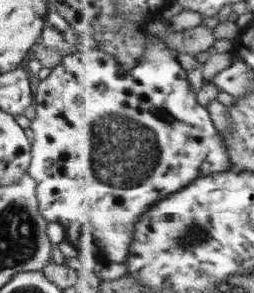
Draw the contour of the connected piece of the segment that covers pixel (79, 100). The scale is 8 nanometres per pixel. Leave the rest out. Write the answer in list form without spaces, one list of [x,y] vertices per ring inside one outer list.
[[[151,38],[146,43],[146,56],[143,56],[127,73],[123,73],[119,63],[113,61],[113,59],[109,59],[109,61],[91,61],[91,59],[83,61],[77,55],[67,53],[55,67],[50,68],[47,77],[38,82],[32,94],[35,116],[30,119],[29,127],[31,133],[33,133],[33,142],[30,146],[30,158],[25,173],[35,180],[39,213],[48,222],[59,223],[63,227],[64,251],[69,257],[83,261],[90,260],[91,264],[100,266],[104,270],[111,262],[125,264],[127,258],[129,258],[131,244],[133,244],[135,227],[137,227],[137,223],[140,223],[142,215],[145,211],[148,211],[151,205],[155,205],[163,197],[181,191],[200,177],[235,169],[228,147],[224,144],[219,130],[212,120],[212,114],[208,108],[200,104],[197,94],[193,92],[191,83],[187,79],[187,70],[162,40]]]

